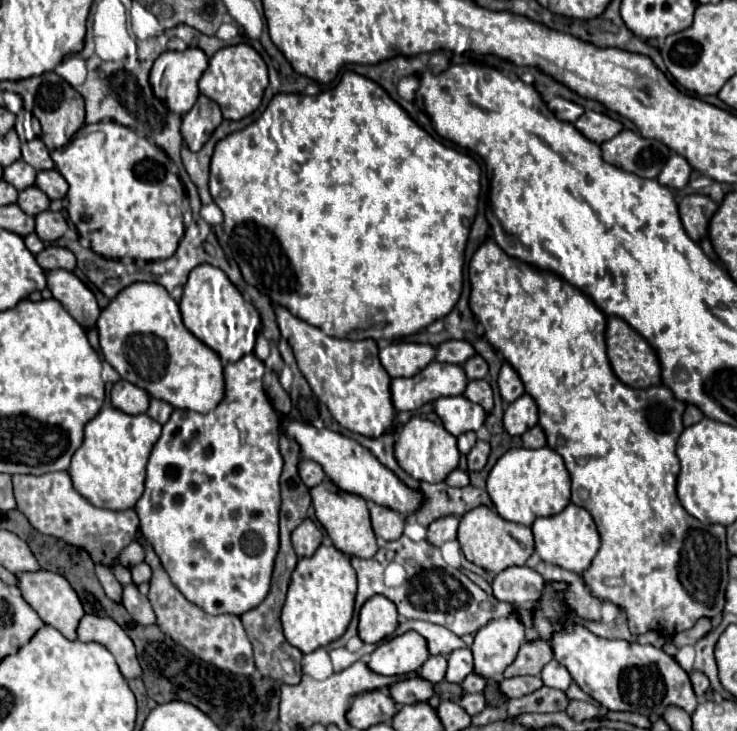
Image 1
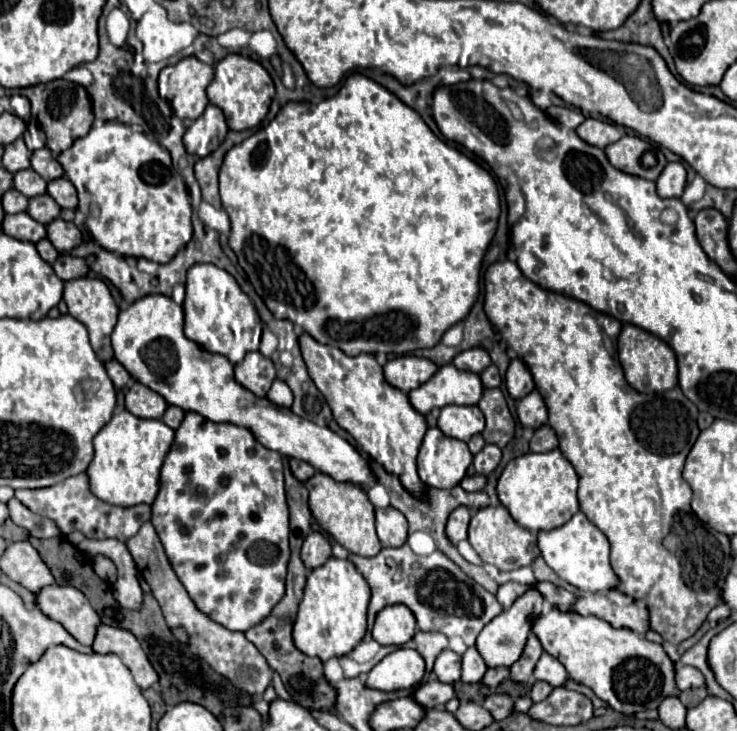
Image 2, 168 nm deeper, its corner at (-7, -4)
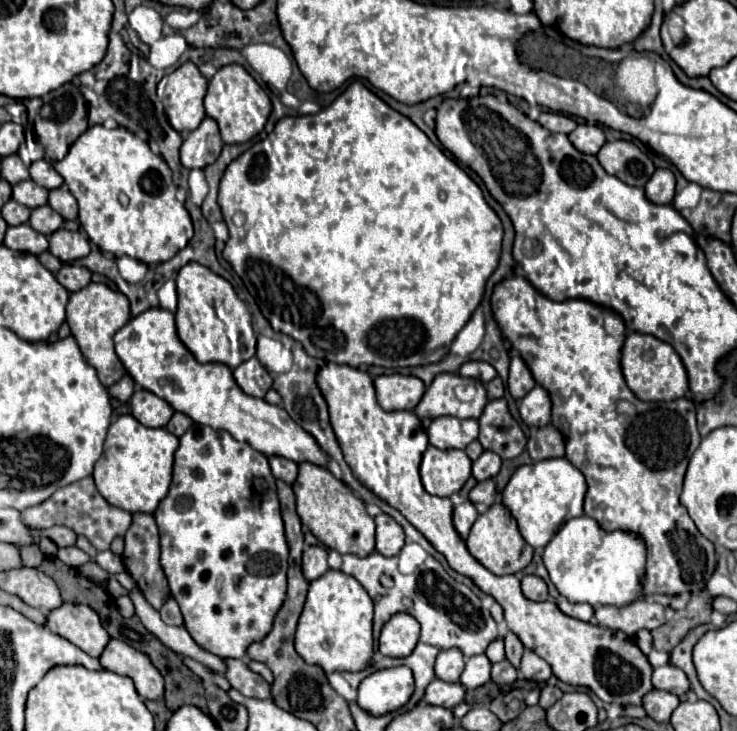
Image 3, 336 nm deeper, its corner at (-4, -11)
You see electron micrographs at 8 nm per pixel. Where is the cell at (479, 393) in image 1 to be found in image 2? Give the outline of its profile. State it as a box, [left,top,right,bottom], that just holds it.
[477,389,515,447]

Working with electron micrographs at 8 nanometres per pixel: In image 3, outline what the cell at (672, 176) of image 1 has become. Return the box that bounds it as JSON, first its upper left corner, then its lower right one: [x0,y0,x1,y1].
[644,168,676,204]

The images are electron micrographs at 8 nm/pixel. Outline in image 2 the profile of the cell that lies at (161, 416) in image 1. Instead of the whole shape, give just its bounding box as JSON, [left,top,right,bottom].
[161,407,185,429]

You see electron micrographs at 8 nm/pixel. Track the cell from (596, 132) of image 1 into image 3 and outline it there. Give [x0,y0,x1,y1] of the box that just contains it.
[568,124,606,154]

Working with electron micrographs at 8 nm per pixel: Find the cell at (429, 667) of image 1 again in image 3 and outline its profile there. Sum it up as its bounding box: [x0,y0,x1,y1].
[436,648,464,682]

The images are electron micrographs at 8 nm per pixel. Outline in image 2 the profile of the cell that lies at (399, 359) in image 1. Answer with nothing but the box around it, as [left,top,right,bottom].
[383,355,437,393]

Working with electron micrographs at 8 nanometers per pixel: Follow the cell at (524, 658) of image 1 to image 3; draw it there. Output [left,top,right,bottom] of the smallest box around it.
[504,632,524,668]

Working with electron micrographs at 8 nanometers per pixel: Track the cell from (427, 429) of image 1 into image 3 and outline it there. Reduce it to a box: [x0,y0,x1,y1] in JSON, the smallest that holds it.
[420,446,472,496]

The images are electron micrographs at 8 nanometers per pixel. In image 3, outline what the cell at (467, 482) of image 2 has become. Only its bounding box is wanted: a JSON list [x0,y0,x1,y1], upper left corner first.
[468,480,496,504]

